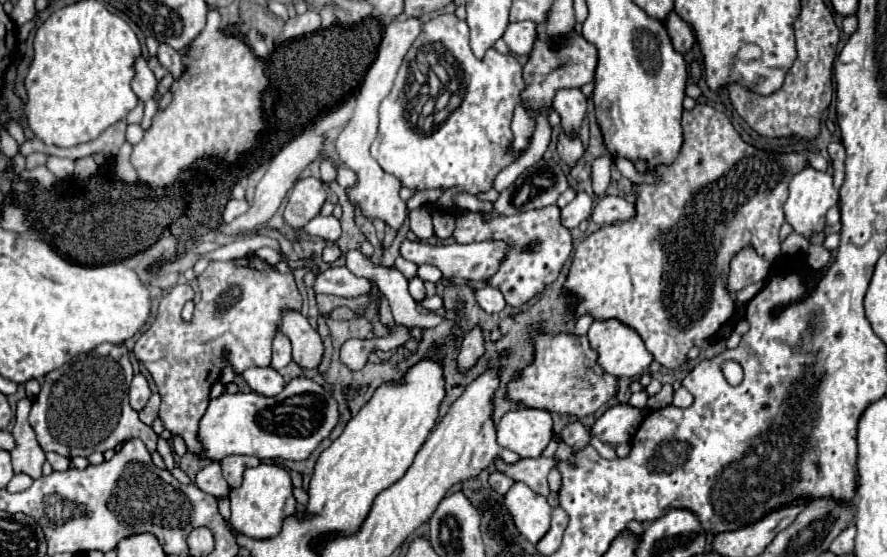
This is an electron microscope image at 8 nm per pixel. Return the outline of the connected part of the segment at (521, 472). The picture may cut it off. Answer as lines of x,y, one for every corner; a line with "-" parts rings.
538,457
538,459
520,459
514,465
506,465
502,459
496,459
496,467
506,473
508,477
512,477
514,481
522,481
526,483
534,493
548,497
550,489
548,489
548,481
546,475
552,467
558,465
556,457

